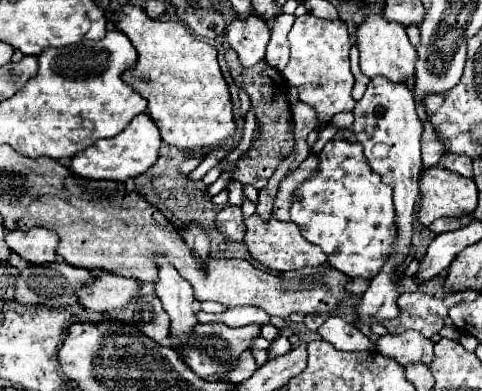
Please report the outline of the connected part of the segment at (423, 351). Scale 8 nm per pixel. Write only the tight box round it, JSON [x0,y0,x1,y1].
[376,330,434,366]

